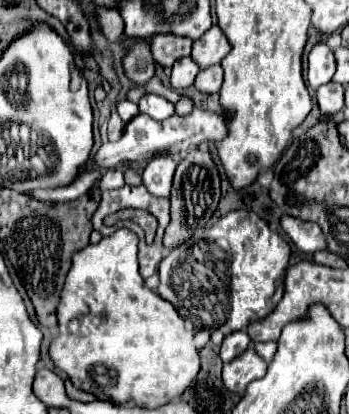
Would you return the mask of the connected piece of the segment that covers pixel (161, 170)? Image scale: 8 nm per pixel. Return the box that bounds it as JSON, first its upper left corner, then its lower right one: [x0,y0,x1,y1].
[143,154,177,196]

